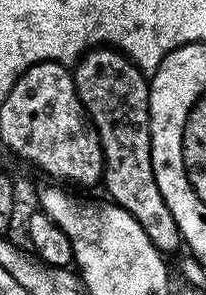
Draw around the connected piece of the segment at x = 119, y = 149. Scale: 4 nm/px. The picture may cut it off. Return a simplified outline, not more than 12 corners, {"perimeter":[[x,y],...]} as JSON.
{"perimeter":[[96,46],[72,70],[109,201],[163,256],[183,245],[152,168],[150,83]]}

